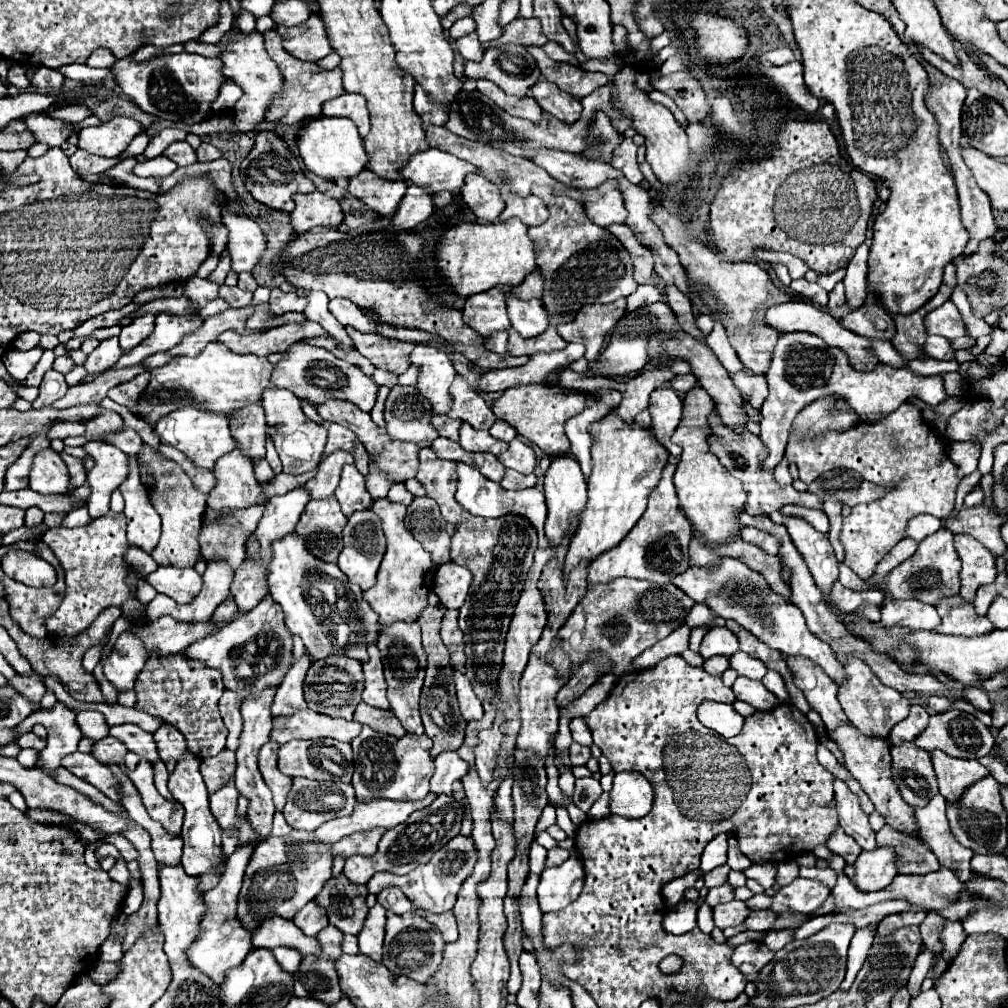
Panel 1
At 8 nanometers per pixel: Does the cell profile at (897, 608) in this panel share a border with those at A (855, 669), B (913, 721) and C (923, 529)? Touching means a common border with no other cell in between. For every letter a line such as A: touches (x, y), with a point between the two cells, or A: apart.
A: apart
B: apart
C: apart

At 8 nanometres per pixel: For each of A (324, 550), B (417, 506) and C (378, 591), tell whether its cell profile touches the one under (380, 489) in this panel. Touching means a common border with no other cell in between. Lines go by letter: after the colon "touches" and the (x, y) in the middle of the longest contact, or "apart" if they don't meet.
A: apart
B: apart
C: touches (379, 498)

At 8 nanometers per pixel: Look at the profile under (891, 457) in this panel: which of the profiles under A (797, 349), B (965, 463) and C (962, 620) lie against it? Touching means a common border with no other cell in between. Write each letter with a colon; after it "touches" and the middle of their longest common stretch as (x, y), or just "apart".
A: touches (883, 416)
B: touches (952, 461)
C: apart

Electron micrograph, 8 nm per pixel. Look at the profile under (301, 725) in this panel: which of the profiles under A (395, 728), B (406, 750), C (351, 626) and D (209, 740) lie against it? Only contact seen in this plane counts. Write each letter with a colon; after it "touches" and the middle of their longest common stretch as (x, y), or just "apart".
A: touches (357, 721)
B: touches (356, 735)
C: apart
D: apart

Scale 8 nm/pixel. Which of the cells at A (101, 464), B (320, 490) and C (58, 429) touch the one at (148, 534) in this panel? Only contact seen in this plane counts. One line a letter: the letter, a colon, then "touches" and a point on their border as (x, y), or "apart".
A: touches (127, 474)
B: apart
C: apart

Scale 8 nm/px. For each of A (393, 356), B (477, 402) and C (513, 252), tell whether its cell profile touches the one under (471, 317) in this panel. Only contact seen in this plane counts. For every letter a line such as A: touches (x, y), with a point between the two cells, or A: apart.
A: apart
B: apart
C: touches (486, 290)

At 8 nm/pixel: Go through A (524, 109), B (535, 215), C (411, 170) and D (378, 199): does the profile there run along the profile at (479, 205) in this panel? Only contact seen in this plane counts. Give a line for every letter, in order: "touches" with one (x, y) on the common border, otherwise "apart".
A: apart
B: touches (502, 200)
C: touches (464, 179)
D: apart

